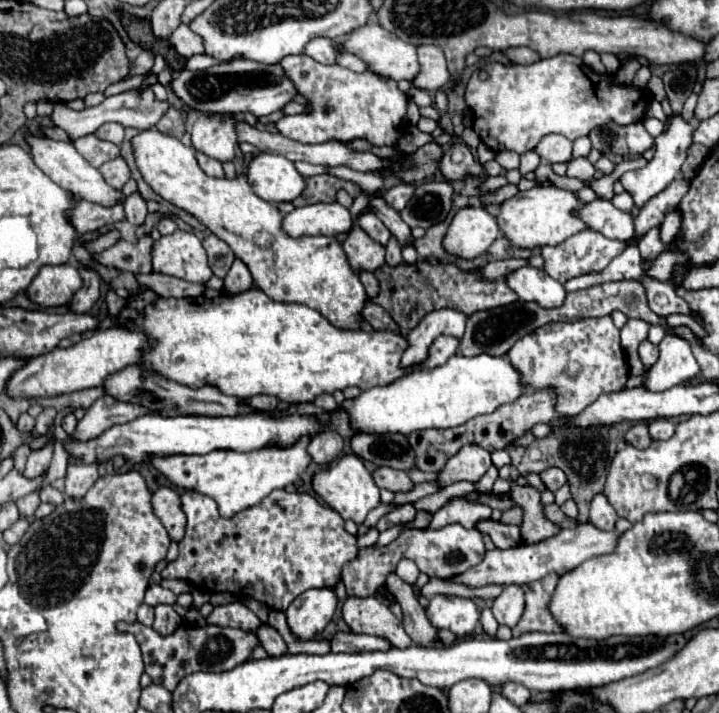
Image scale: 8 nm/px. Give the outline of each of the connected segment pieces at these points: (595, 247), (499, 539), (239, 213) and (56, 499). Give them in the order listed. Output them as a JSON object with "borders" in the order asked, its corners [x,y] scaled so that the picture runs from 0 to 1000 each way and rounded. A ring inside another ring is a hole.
{"borders":[[[[811,321],[803,330],[794,330],[783,341],[777,341],[777,344],[755,346],[752,358],[758,363],[758,383],[766,386],[769,391],[780,394],[780,397],[789,397],[797,388],[816,386],[816,383],[825,383],[825,380],[839,380],[847,372],[847,366],[853,360],[858,360],[864,355],[864,349],[869,349],[869,346],[872,346],[872,341],[866,341],[866,338],[853,338],[853,335],[839,332],[830,324]]],[[[672,728],[663,734],[663,742],[672,750],[680,750],[683,759],[688,762],[688,767],[694,767],[694,770],[719,767],[725,762],[725,742],[719,736],[702,736],[697,731]]],[[[202,181],[193,184],[185,195],[185,217],[188,217],[188,231],[193,234],[199,251],[210,259],[210,265],[224,273],[227,279],[238,282],[241,288],[263,296],[271,302],[285,318],[291,318],[302,332],[307,332],[349,380],[355,403],[369,408],[380,422],[396,422],[396,425],[419,425],[427,428],[438,436],[444,436],[460,456],[471,461],[502,461],[505,453],[505,431],[513,422],[499,388],[488,380],[483,360],[474,349],[474,344],[466,338],[466,332],[416,332],[405,335],[394,321],[391,321],[391,299],[380,285],[366,282],[357,276],[341,245],[332,245],[330,251],[296,251],[288,248],[280,234],[274,231],[271,223],[271,209],[257,206],[249,195],[229,189],[224,184]]],[[[68,680],[68,683],[63,683],[63,686],[57,689],[57,703],[60,703],[60,705],[71,705],[71,708],[85,708],[85,705],[90,703],[90,697],[88,697],[88,691],[82,691],[79,686],[74,686],[74,683]]]]}

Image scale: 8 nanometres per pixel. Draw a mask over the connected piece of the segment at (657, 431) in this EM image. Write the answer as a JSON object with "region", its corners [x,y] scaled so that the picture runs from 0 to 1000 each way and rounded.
{"region":[[[908,588],[903,593],[903,610],[905,616],[930,616],[936,610],[939,596],[930,588]]]}

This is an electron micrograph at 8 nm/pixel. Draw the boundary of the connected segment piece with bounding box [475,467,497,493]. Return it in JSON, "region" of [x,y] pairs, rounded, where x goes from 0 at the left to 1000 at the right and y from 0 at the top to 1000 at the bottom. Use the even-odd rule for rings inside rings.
{"region":[[[683,655],[663,677],[661,677],[661,683],[666,686],[666,689],[683,689],[683,683],[686,683],[686,677],[688,677],[688,672],[691,672],[691,658],[688,655]]]}

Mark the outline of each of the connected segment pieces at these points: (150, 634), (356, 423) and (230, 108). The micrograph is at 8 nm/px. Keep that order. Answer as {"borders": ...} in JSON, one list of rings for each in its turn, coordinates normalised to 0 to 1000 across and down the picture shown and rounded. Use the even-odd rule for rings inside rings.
{"borders":[[[[196,874],[179,877],[179,885],[188,891],[196,907],[202,941],[210,947],[213,958],[227,961],[232,969],[241,969],[255,950],[271,941],[291,941],[291,944],[321,941],[324,935],[341,930],[349,921],[349,910],[360,905],[355,888],[341,888],[338,882],[302,879],[302,877],[285,877],[285,879],[252,877],[235,892],[224,892],[210,879],[202,879]],[[232,935],[241,935],[241,938],[232,938]]],[[[630,498],[619,512],[602,518],[580,518],[541,540],[502,548],[494,560],[480,560],[474,574],[485,582],[494,607],[572,610],[583,602],[622,602],[647,590],[686,579],[686,574],[716,562],[727,554],[725,526],[713,518],[705,501],[644,501]]],[[[327,83],[282,100],[257,97],[238,122],[257,147],[282,158],[352,158],[355,164],[369,164],[380,156],[391,156],[413,136],[413,122],[391,91],[363,91],[344,83]]]]}

